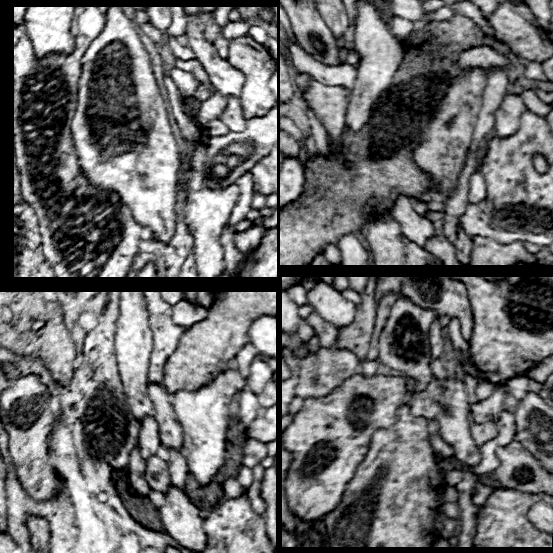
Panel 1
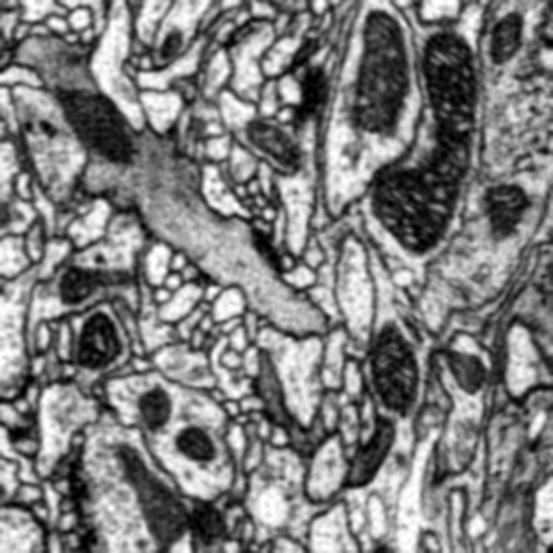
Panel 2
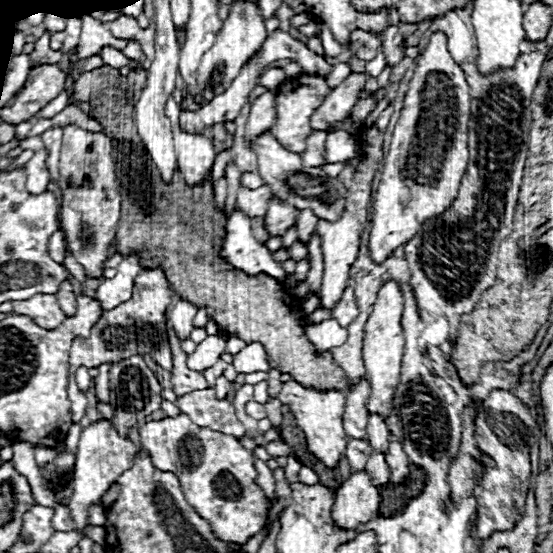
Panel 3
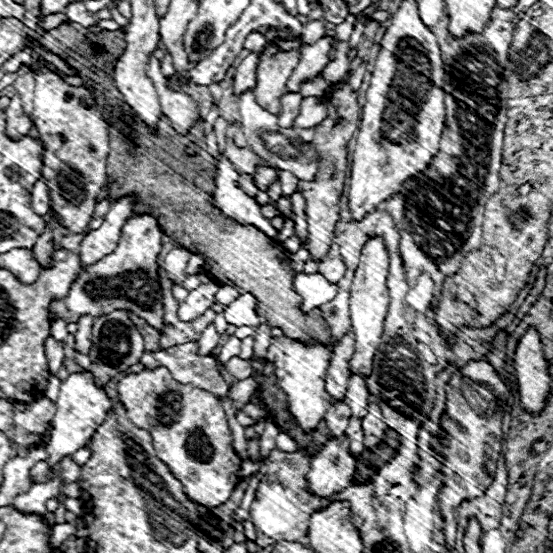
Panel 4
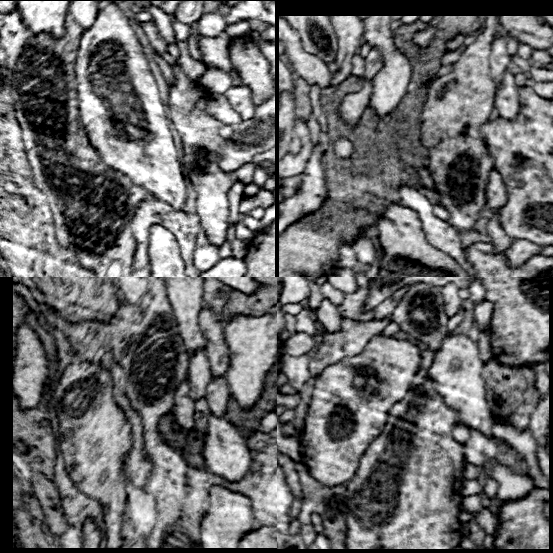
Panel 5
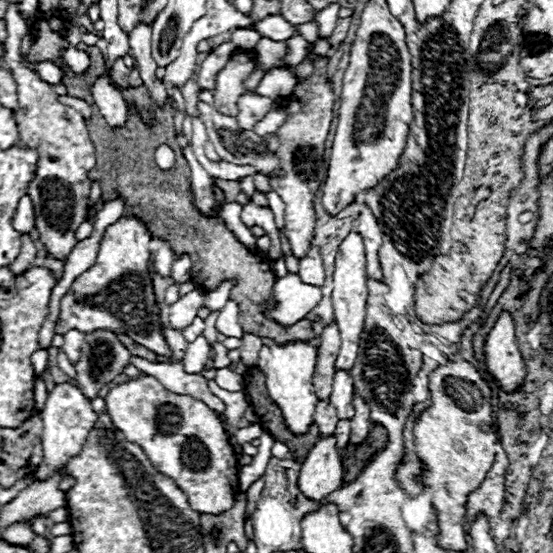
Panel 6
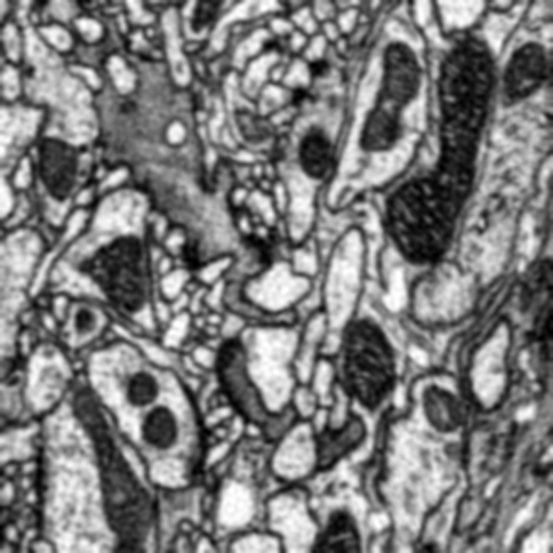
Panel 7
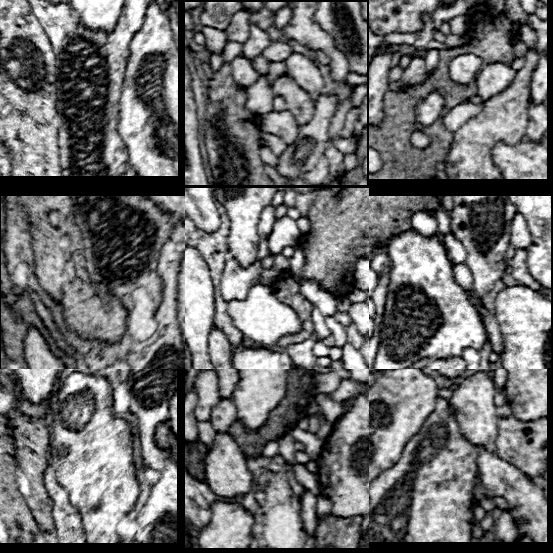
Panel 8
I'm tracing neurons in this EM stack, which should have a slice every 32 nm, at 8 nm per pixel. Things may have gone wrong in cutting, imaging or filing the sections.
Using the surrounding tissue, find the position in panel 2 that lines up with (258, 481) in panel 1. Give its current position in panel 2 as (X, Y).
(250, 435)

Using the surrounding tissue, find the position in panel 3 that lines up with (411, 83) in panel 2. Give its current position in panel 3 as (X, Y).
(461, 141)

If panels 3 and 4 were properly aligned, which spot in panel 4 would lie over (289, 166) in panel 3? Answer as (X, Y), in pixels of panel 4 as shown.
(270, 128)

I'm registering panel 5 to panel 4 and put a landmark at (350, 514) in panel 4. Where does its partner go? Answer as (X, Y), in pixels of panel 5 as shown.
(209, 504)

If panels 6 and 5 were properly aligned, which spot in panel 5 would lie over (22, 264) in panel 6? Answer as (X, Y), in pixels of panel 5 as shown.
(501, 238)

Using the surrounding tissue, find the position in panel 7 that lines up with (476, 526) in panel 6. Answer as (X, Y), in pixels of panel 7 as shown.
(426, 548)

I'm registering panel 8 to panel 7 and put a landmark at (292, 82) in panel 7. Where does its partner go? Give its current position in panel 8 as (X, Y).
(261, 107)

